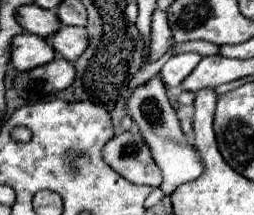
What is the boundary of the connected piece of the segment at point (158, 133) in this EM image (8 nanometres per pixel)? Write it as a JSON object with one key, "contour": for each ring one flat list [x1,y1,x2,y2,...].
{"contour":[[154,76,148,84,136,88,132,92,132,96,128,98,128,114,138,124,138,130,140,130,142,138,146,140,146,144,152,152,154,164,162,172,164,182,162,182,160,188,166,194,170,194,176,186,180,186,184,182,190,182,190,180,196,180,204,174,206,166,204,166,198,150,188,142,188,136,182,132,176,110,172,108,170,100,166,96,166,86,162,84,160,76]]}

